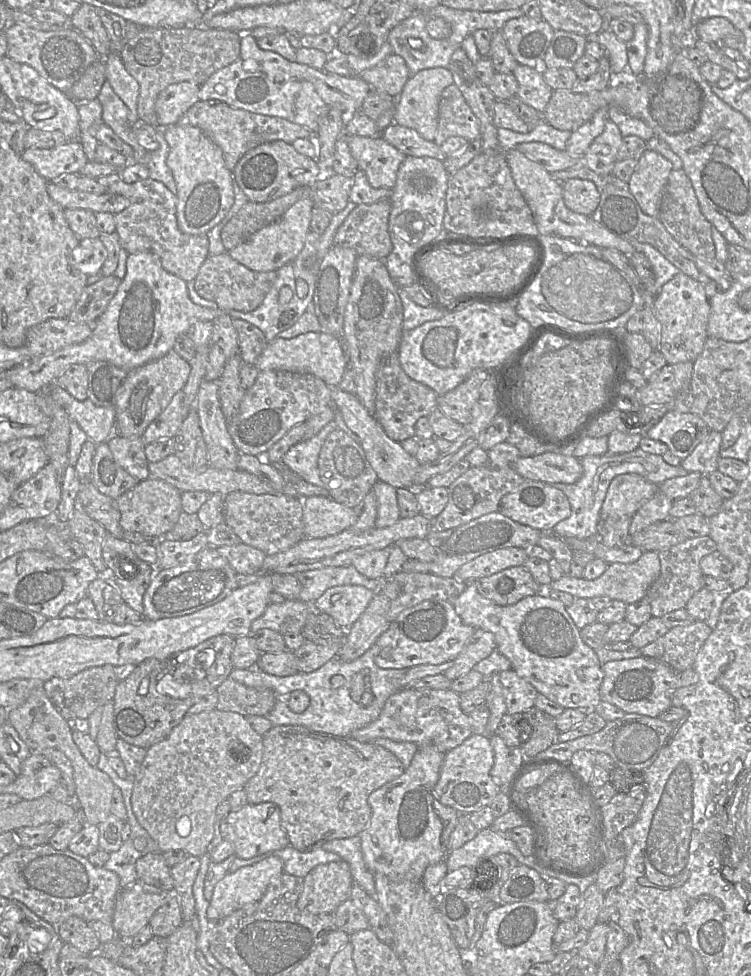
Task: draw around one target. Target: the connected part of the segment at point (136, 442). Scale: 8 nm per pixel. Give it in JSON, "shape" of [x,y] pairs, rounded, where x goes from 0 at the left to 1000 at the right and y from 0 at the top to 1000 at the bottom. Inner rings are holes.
{"shape":[[[152,445],[142,455],[156,474],[184,494],[200,489],[189,448],[166,449]]]}

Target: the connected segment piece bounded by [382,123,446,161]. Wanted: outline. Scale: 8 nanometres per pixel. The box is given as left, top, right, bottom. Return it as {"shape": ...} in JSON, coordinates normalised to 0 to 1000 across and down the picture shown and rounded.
{"shape":[[[521,127],[509,135],[509,141],[541,160],[594,163],[587,151],[579,144],[565,142],[554,133]]]}

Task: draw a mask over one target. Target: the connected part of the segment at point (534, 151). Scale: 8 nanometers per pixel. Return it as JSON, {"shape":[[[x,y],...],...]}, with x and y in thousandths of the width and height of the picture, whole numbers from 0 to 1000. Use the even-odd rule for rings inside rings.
{"shape":[[[722,145],[691,148],[687,153],[706,164],[722,169],[731,177],[752,174],[775,167],[775,162],[764,162],[752,154],[743,154]]]}

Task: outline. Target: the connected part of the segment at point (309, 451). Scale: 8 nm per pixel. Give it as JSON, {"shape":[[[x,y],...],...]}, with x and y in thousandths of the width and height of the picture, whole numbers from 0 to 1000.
{"shape":[[[441,431],[414,450],[397,453],[377,467],[375,475],[405,493],[429,499],[423,481],[425,464],[435,447],[449,439],[446,431]]]}

